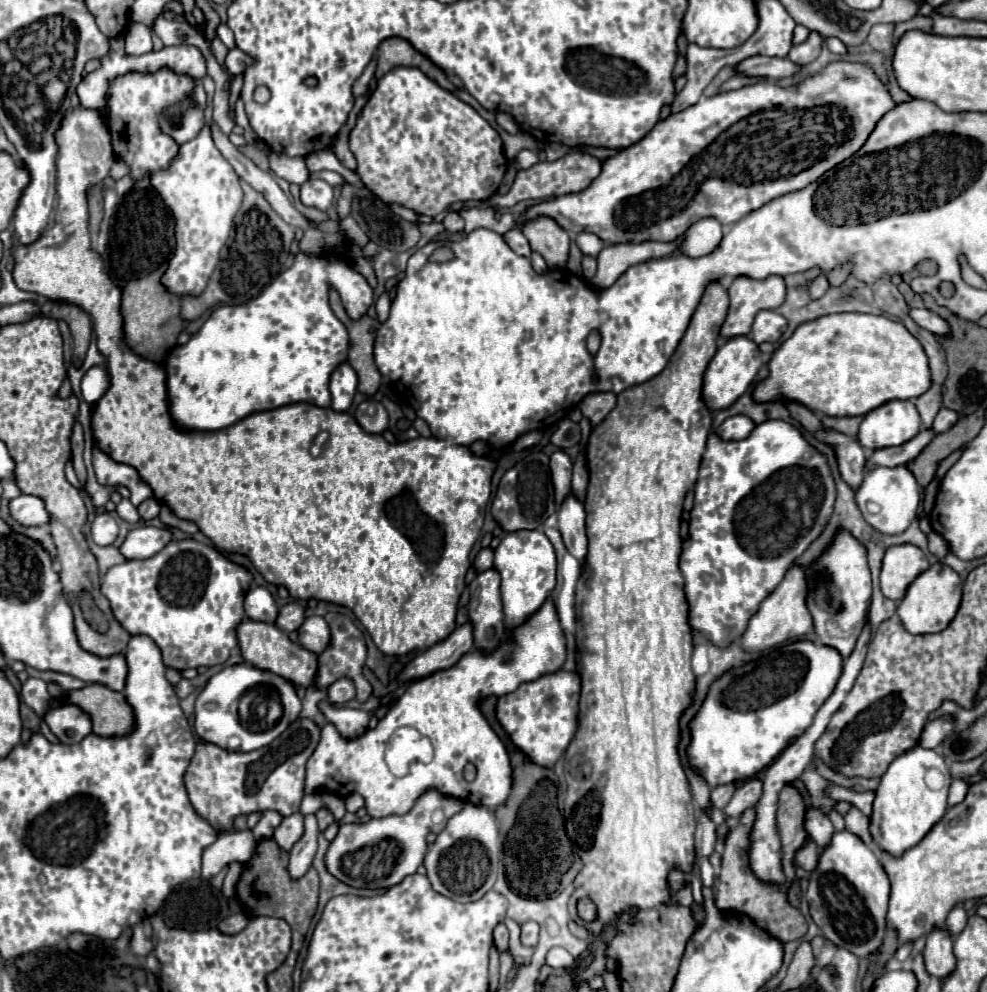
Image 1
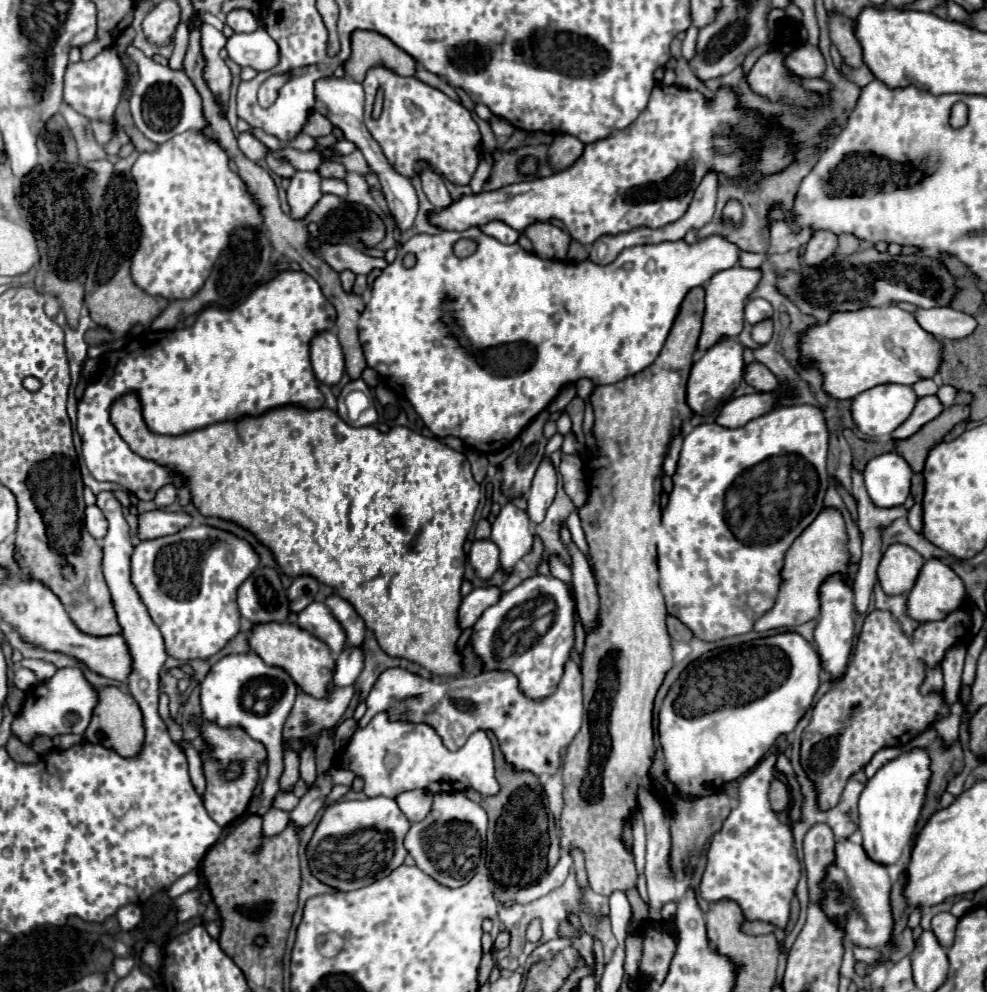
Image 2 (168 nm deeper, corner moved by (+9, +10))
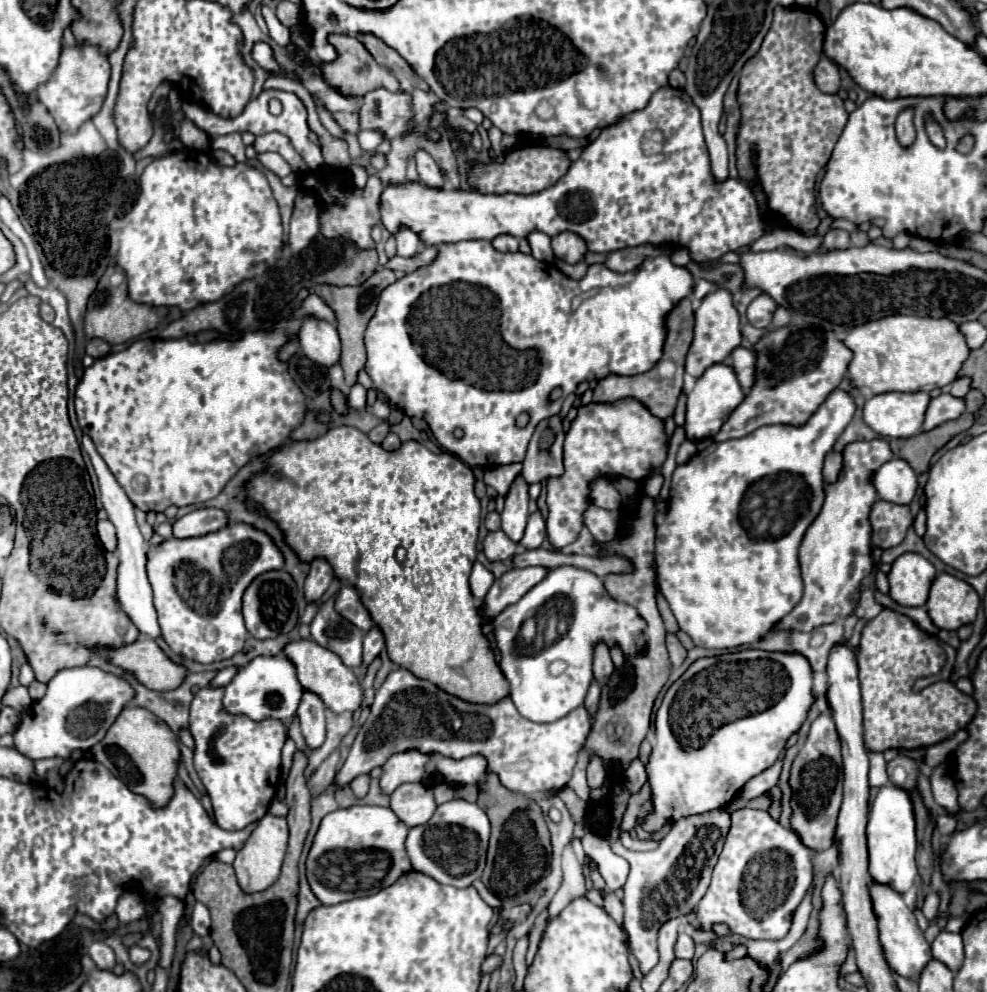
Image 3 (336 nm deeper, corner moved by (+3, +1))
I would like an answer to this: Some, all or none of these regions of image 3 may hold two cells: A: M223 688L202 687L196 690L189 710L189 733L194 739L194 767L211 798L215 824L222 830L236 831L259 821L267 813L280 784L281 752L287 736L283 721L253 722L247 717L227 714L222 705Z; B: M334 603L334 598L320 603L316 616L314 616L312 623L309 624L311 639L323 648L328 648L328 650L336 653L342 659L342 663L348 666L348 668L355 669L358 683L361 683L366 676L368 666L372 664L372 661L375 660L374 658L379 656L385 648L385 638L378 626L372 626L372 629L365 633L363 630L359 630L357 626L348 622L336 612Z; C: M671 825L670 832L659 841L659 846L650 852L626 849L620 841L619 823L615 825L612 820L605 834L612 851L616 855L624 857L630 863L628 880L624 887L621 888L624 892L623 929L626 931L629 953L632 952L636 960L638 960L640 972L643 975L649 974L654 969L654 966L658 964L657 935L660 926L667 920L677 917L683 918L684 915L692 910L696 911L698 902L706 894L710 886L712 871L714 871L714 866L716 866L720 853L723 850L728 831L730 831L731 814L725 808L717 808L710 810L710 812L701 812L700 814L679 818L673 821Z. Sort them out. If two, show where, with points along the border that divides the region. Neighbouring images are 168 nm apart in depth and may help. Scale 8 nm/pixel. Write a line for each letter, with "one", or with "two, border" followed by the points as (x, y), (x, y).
A: one
B: two, border (365, 633), (362, 639), (361, 661), (357, 669)
C: one

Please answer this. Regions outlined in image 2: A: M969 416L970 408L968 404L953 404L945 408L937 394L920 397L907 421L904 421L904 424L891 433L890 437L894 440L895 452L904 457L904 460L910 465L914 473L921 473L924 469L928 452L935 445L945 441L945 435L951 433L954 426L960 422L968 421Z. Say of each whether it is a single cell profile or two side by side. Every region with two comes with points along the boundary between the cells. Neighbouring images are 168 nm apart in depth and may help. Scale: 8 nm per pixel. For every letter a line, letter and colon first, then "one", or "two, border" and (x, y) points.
A: two, border (944, 407), (934, 418), (926, 422), (911, 435), (903, 439), (894, 440)

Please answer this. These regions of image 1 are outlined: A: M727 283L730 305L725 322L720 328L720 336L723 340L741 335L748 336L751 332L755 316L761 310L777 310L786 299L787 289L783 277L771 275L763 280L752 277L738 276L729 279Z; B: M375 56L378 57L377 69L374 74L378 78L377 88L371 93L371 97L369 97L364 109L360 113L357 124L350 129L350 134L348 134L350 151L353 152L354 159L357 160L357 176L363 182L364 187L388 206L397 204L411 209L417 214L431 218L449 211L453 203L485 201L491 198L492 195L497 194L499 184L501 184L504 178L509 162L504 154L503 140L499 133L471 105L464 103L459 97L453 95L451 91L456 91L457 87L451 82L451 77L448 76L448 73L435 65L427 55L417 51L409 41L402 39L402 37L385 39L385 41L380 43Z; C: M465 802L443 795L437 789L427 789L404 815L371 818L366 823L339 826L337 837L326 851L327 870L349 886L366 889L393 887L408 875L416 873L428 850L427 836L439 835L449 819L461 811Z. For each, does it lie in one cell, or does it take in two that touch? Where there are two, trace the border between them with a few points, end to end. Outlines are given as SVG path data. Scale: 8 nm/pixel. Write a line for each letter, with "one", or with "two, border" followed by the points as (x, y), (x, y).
A: one
B: two, border (378, 78), (395, 66), (416, 66), (450, 91)
C: one

